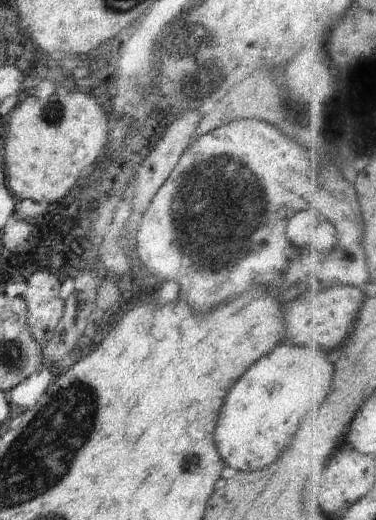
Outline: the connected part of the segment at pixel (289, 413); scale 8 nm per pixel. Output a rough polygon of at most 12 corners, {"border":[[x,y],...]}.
{"border":[[278,345],[230,389],[216,447],[234,469],[282,455],[336,367]]}

